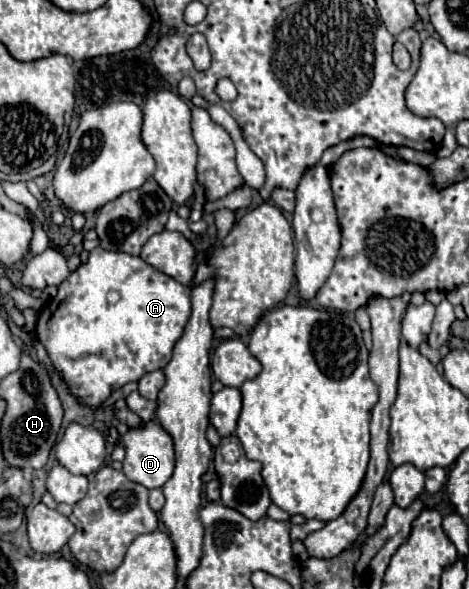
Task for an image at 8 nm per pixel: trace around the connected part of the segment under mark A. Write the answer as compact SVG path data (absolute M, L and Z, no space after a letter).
M95 247L89 253L89 261L79 265L61 285L59 293L39 313L35 335L49 353L55 371L65 381L69 393L79 405L99 409L115 389L129 381L139 381L145 373L163 369L173 345L183 333L183 327L191 315L191 289L183 287L175 279L155 271L143 263L141 257L119 255Z

